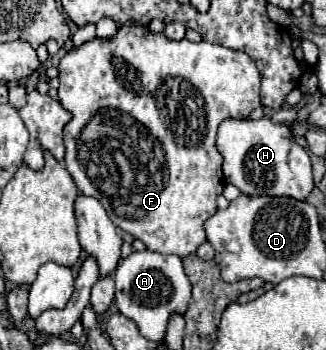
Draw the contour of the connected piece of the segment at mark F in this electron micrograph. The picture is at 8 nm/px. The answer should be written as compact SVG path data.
M127 21L127 25L119 25L117 33L111 39L95 37L79 47L71 47L59 61L57 69L59 69L59 83L61 83L59 85L59 103L63 105L65 111L69 111L73 115L73 119L65 125L63 139L65 139L65 149L67 149L65 167L71 173L77 189L83 195L91 195L91 197L99 199L101 205L105 207L109 219L119 229L131 233L135 239L141 239L149 251L157 251L163 255L175 253L179 257L187 257L187 255L195 253L197 247L205 241L203 225L205 225L207 217L211 217L211 213L215 213L217 197L223 193L221 155L215 149L217 127L227 117L247 117L253 109L261 107L261 99L259 99L261 75L259 75L255 61L251 61L251 57L247 57L247 53L243 53L243 51L227 49L227 47L207 43L207 41L199 41L199 43L191 43L187 39L167 41L167 37L163 37L163 33L151 33L149 25L139 25L139 21Z

